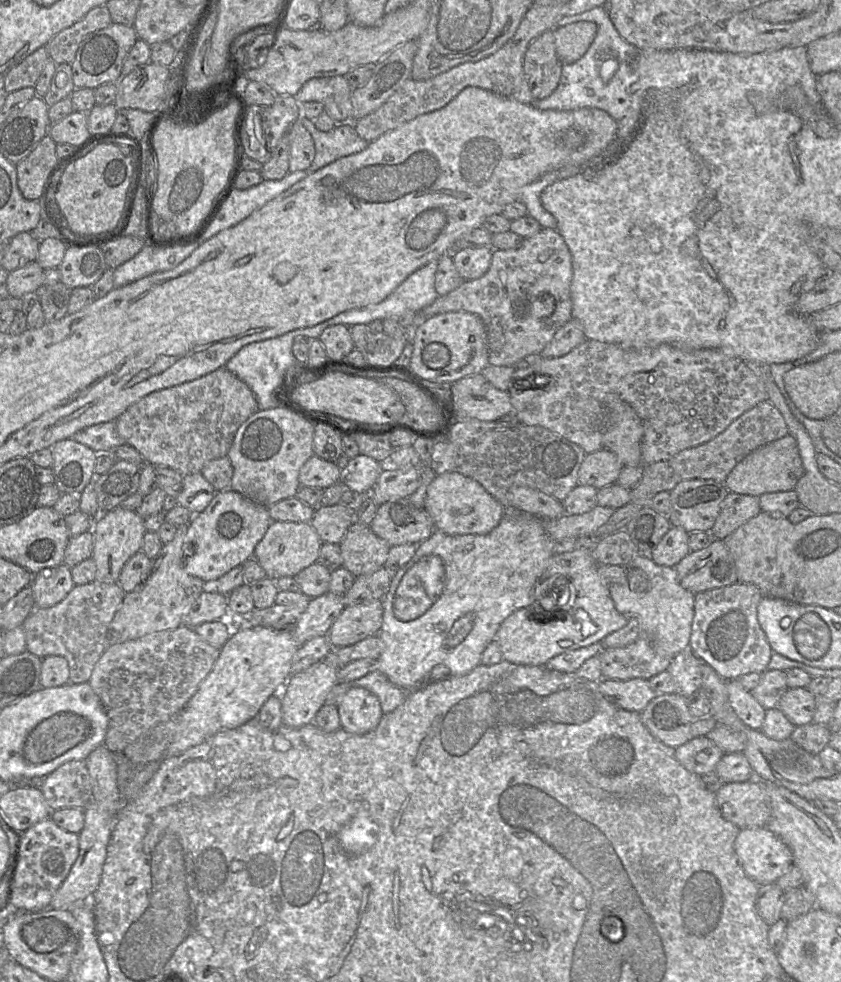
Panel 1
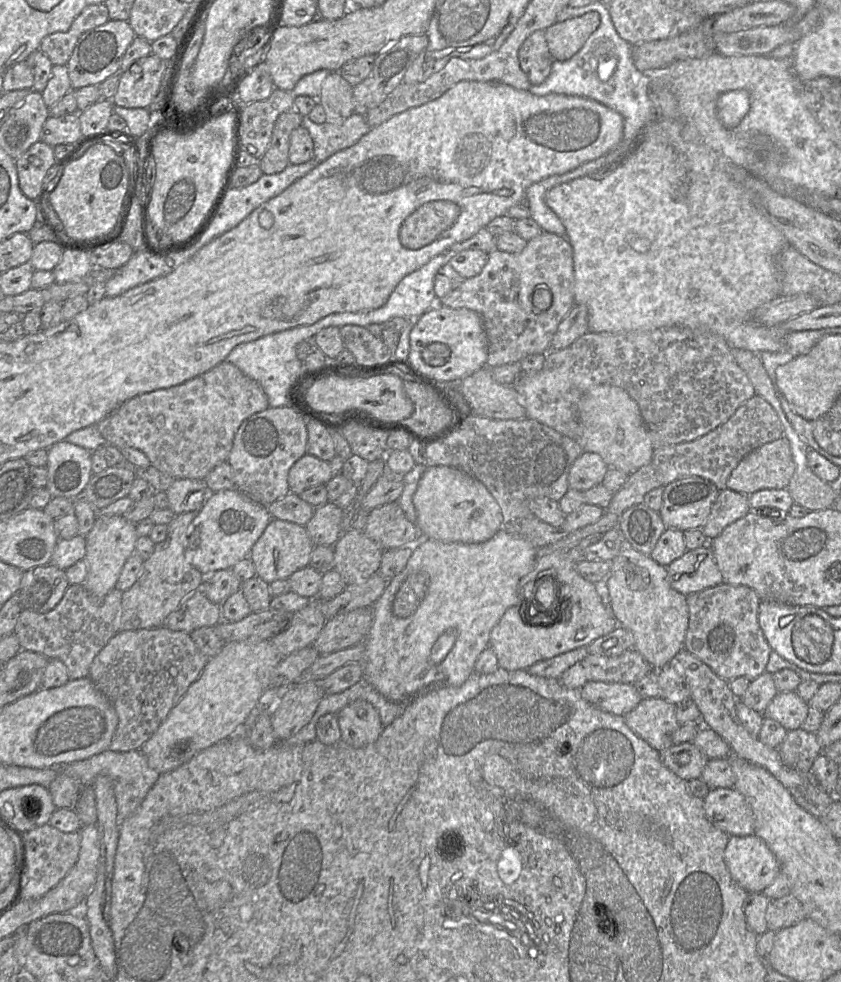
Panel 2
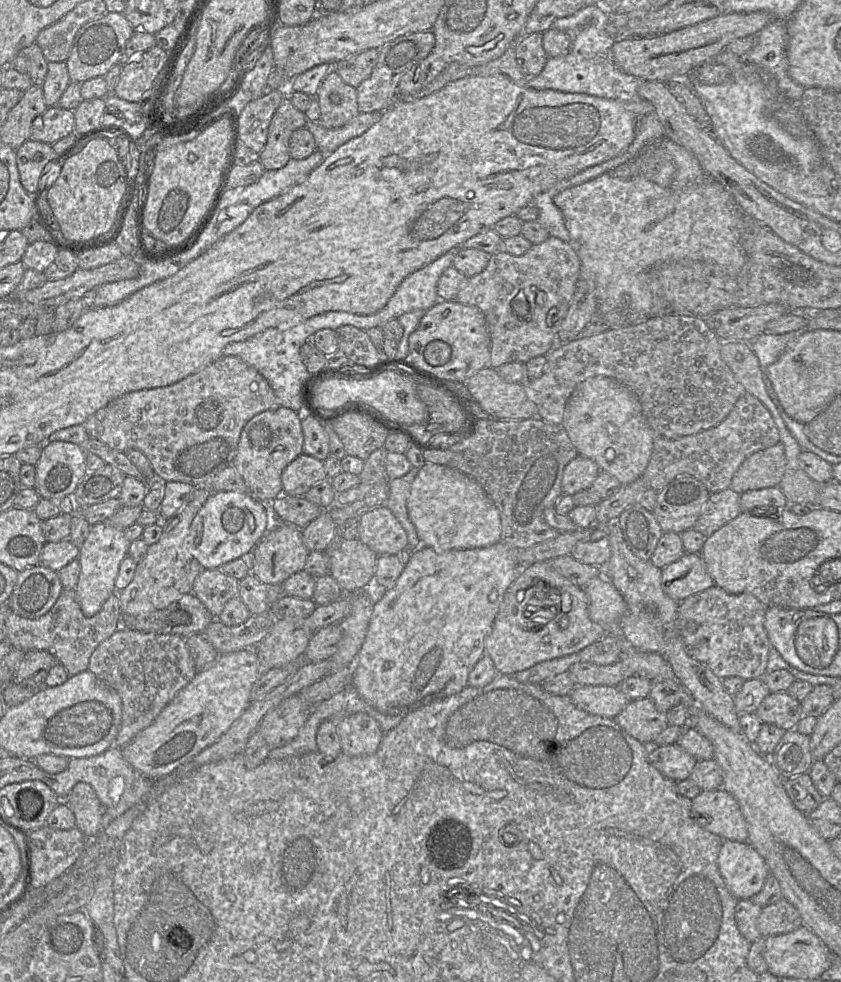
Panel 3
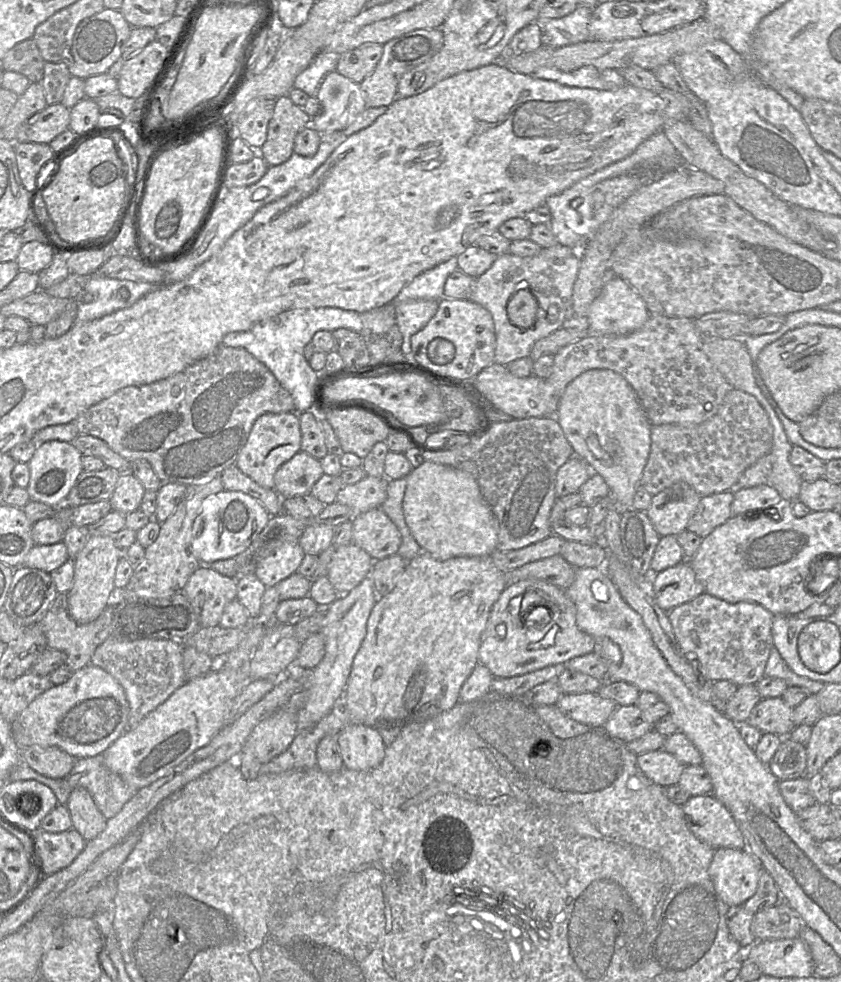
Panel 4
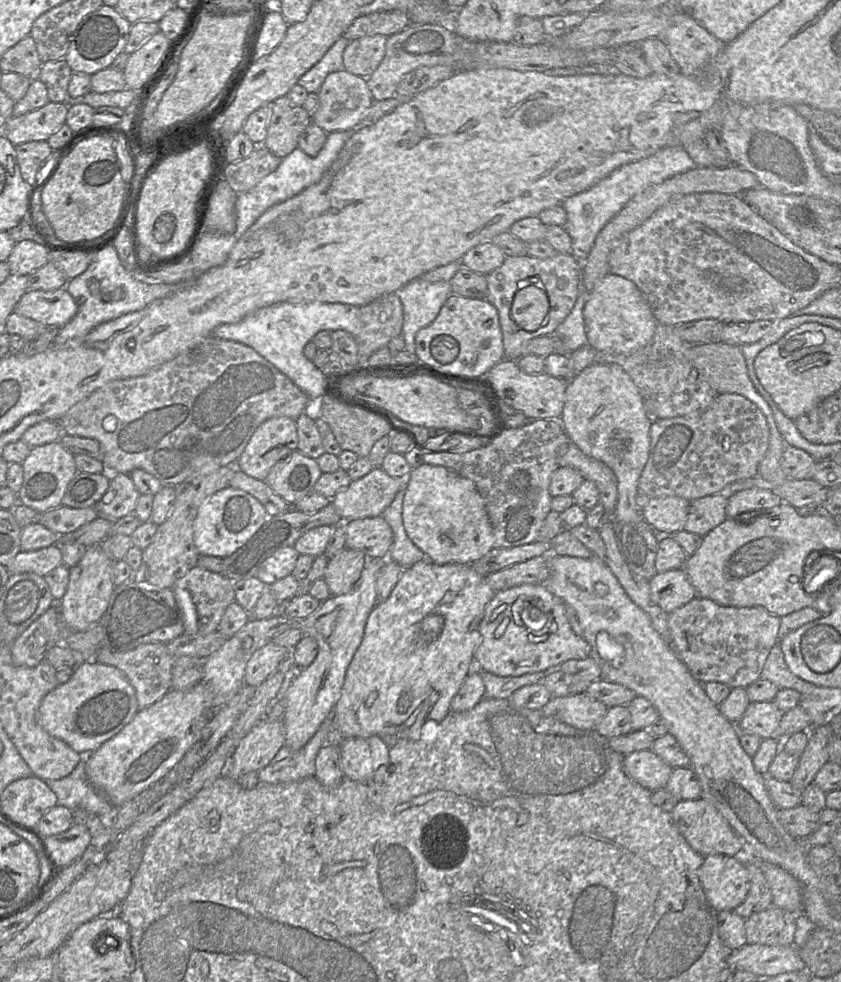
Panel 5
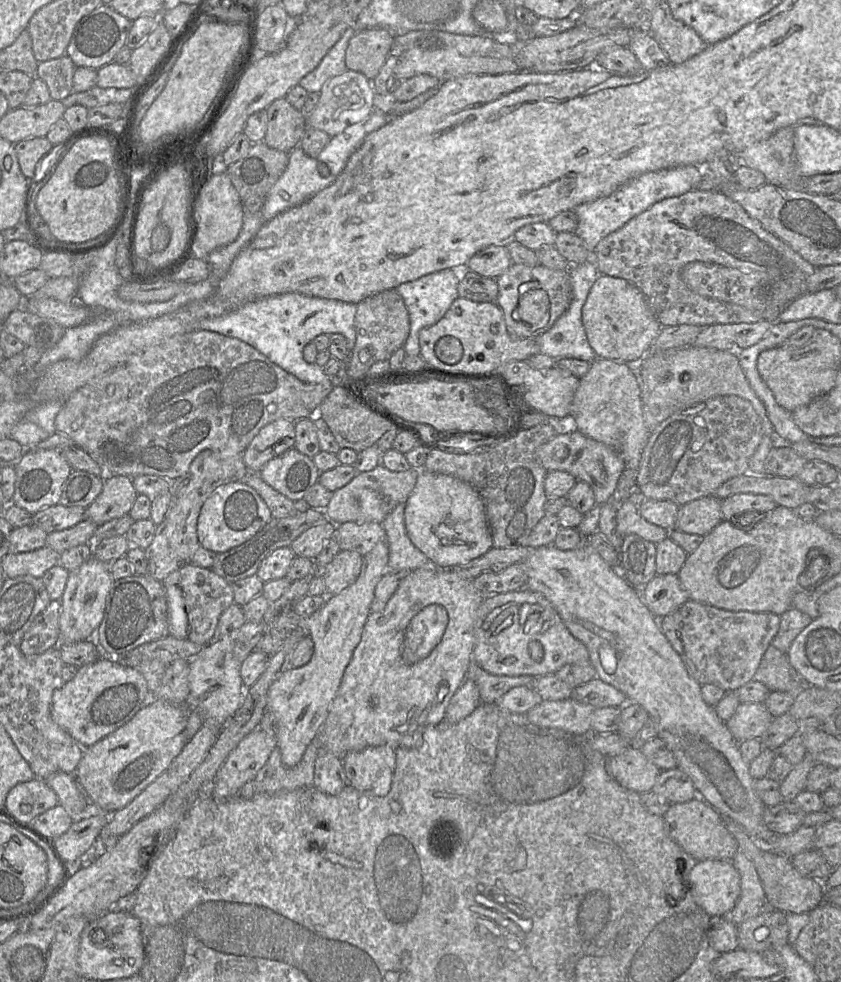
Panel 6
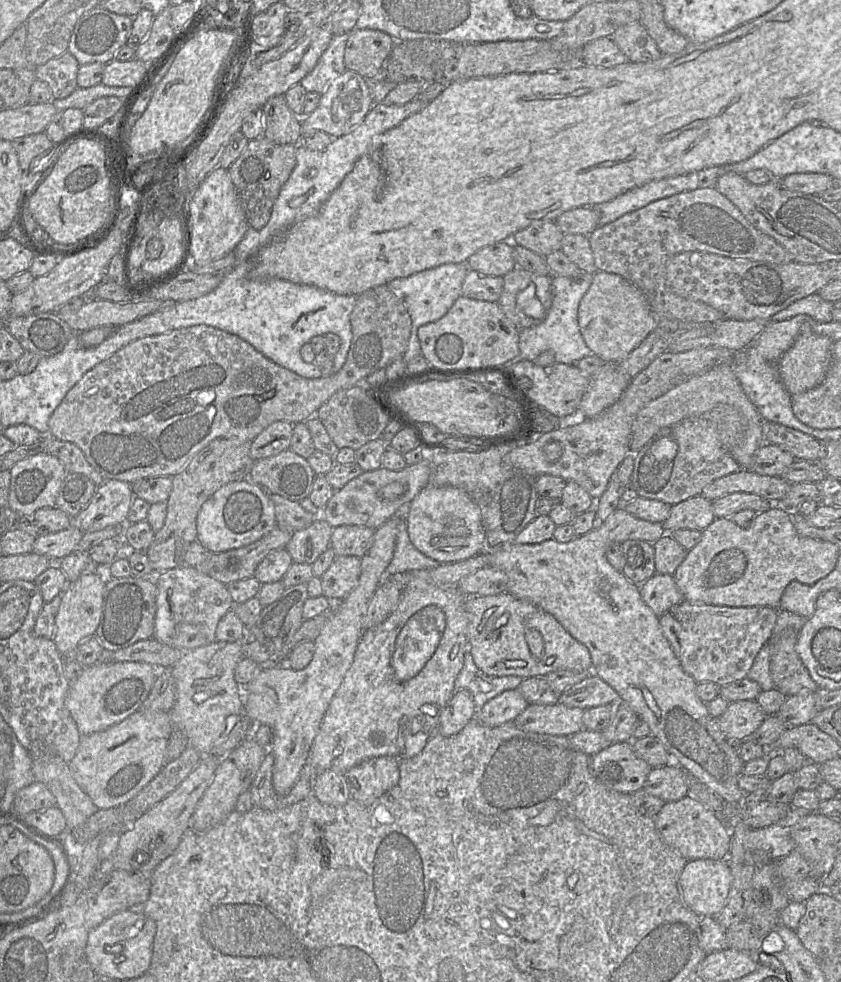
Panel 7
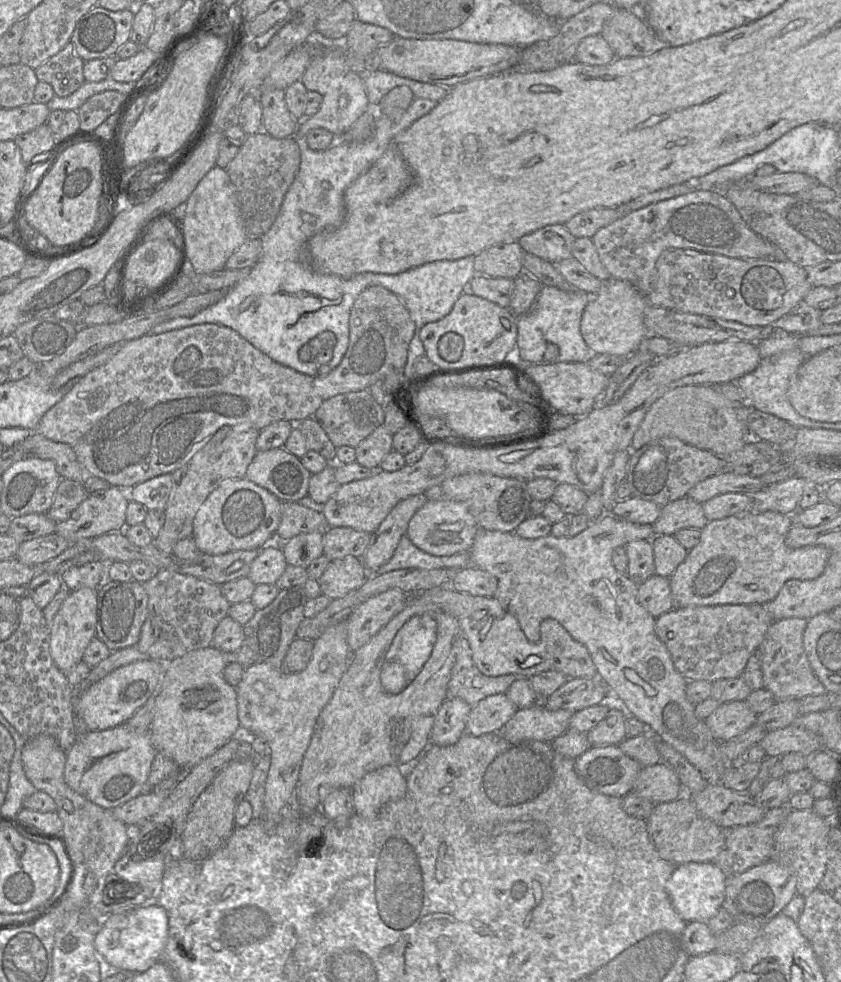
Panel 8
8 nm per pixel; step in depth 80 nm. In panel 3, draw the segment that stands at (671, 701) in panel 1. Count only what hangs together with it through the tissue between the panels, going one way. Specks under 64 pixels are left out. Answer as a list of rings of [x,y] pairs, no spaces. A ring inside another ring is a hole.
[[[649,697],[629,701],[614,719],[629,735],[650,748],[658,747],[654,741],[668,727],[667,712],[660,711]]]

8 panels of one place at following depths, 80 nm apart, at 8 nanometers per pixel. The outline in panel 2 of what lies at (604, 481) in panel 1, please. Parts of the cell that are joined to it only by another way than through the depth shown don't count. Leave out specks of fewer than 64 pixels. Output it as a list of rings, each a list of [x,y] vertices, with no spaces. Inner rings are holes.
[[[583,452],[571,466],[569,488],[585,491],[602,484],[608,469],[609,466],[598,453]]]

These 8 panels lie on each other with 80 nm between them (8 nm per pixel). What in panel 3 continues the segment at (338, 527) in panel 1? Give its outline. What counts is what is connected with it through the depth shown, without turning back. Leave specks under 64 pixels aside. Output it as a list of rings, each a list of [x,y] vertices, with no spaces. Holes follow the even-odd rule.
[[[323,509],[316,519],[302,529],[302,537],[309,551],[324,551],[336,540],[336,524],[329,509]]]

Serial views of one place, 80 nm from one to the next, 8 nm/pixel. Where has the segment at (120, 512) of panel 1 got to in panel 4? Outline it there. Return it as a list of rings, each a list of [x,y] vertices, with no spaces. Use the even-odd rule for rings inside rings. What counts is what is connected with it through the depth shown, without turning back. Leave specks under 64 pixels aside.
[[[89,535],[83,549],[74,560],[74,579],[67,593],[68,610],[71,618],[79,624],[94,621],[109,604],[114,590],[114,576],[123,552],[116,547],[111,535]]]

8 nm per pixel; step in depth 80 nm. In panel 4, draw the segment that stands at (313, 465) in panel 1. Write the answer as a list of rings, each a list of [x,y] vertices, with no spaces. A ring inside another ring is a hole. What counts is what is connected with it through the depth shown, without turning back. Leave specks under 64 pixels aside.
[[[299,451],[276,471],[274,490],[282,499],[309,494],[312,486],[323,475],[321,461]]]

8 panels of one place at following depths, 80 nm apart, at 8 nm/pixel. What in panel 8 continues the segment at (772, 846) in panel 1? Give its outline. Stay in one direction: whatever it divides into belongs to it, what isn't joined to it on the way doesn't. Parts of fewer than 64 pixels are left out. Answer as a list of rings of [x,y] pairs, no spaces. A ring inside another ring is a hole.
[[[689,862],[678,865],[665,887],[672,905],[679,916],[689,922],[708,921],[722,907],[729,877],[714,863]]]

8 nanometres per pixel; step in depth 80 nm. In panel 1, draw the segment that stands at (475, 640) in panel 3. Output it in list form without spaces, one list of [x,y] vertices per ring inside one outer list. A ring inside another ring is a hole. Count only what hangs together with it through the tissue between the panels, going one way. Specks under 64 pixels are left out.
[[[530,513],[506,514],[488,534],[449,535],[437,529],[417,545],[413,557],[393,573],[390,586],[381,599],[383,621],[379,636],[382,652],[376,670],[408,693],[422,690],[448,677],[469,673],[481,664],[486,646],[495,639],[501,623],[519,608],[546,598],[532,595],[532,587],[556,552],[556,542],[544,527],[544,519]]]

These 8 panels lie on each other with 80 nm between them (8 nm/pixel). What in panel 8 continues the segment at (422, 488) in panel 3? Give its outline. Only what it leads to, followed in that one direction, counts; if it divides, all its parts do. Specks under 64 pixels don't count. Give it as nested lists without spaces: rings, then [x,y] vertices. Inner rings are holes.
[[[427,500],[410,519],[406,534],[420,550],[434,556],[450,556],[469,552],[478,530],[475,518],[462,502]]]

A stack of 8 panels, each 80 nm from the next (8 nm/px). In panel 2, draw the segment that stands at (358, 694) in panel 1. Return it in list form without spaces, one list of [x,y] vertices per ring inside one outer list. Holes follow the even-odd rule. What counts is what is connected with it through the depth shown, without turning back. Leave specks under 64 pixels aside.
[[[363,699],[351,702],[337,716],[341,740],[354,748],[374,743],[383,730],[377,709]]]

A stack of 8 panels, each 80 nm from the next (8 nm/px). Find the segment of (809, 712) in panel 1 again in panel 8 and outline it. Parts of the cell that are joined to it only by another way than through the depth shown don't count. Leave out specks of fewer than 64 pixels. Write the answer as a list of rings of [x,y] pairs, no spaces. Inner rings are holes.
[[[729,701],[720,704],[704,723],[716,741],[727,741],[754,726],[757,715],[746,701]]]

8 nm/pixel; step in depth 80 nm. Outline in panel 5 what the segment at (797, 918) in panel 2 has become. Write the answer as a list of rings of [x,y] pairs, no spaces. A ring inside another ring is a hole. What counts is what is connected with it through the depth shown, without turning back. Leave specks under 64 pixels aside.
[[[776,906],[752,914],[744,924],[747,944],[794,946],[796,915]]]

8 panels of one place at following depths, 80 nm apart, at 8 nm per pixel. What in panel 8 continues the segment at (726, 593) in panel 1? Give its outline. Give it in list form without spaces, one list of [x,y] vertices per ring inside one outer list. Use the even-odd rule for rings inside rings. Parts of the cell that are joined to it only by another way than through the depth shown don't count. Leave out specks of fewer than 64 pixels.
[[[719,604],[672,608],[655,620],[655,632],[666,645],[677,671],[688,681],[713,682],[725,678],[738,678],[749,657],[760,646],[773,620],[762,604]]]

